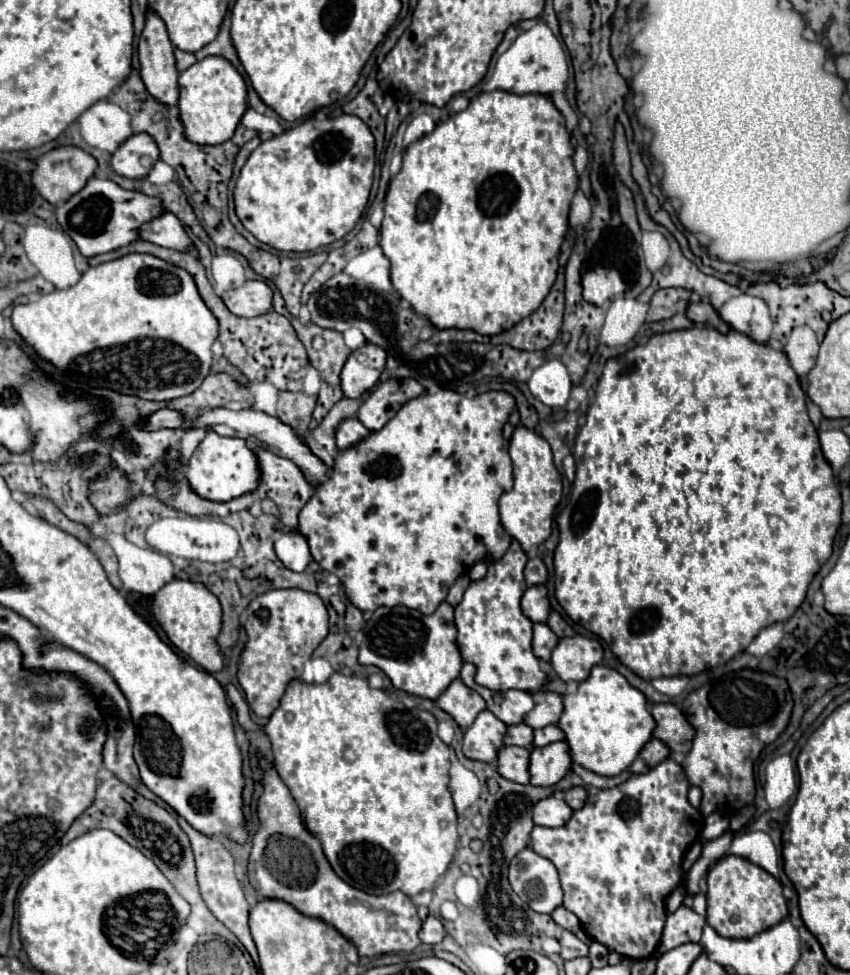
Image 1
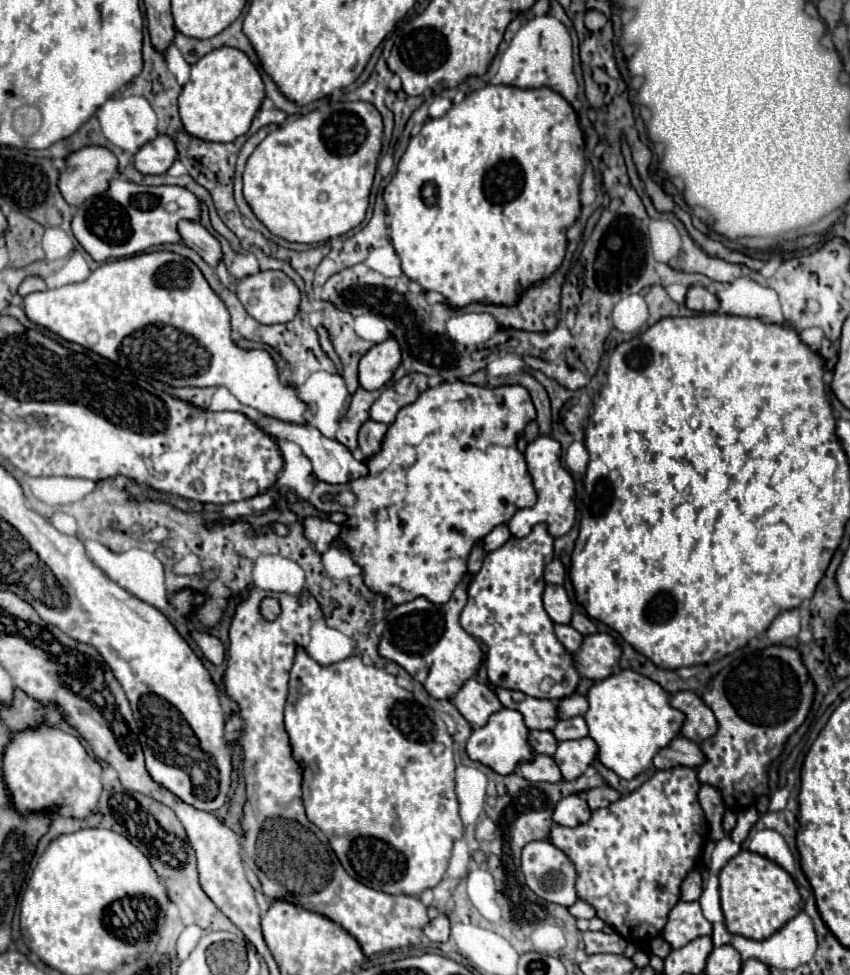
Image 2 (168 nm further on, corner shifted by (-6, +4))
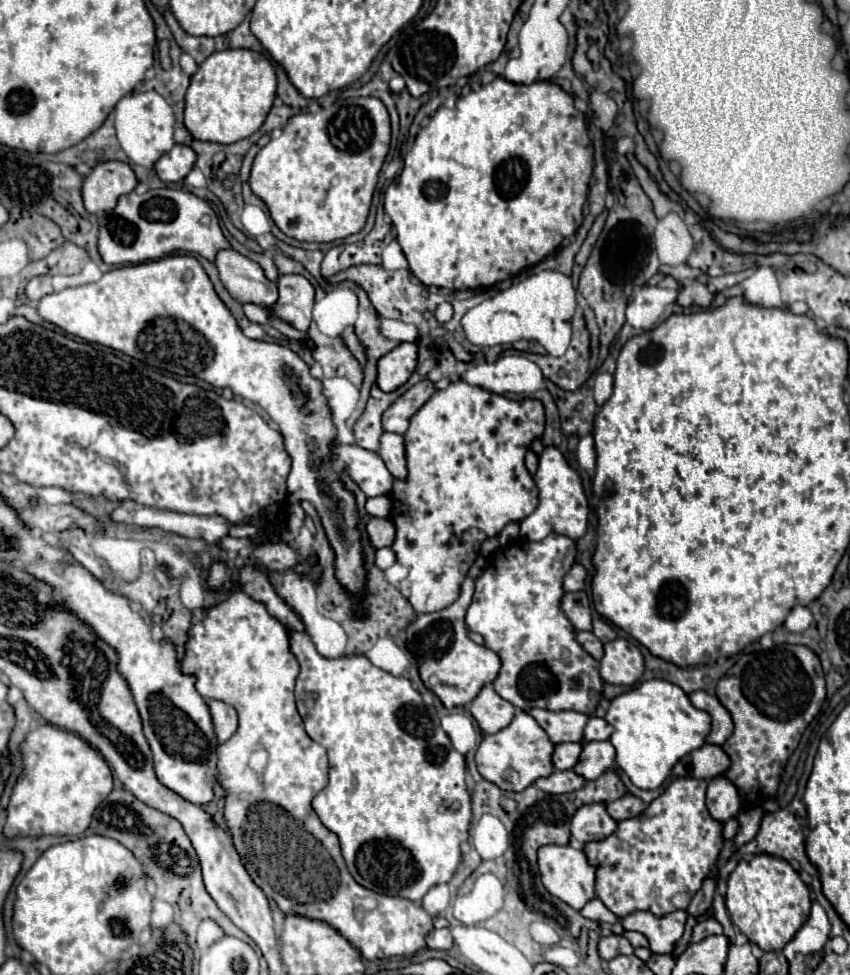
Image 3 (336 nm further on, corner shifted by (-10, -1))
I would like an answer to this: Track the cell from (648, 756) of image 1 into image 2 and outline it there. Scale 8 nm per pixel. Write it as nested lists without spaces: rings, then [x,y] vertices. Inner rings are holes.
[[[677,737],[669,747],[661,749],[655,757],[655,767],[657,769],[671,769],[671,767],[693,767],[697,769],[699,765],[705,763],[705,753],[701,747],[687,737]]]

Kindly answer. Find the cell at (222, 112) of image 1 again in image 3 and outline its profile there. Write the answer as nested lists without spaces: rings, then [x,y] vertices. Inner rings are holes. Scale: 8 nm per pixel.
[[[251,50],[213,52],[193,74],[185,94],[185,126],[193,138],[203,142],[233,144],[261,128],[273,106],[277,78],[271,62]]]

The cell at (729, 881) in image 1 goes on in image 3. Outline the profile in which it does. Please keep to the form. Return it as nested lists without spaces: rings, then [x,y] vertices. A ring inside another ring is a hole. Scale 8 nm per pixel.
[[[755,854],[749,860],[739,860],[737,868],[731,872],[727,880],[725,906],[731,922],[753,944],[757,944],[763,952],[777,952],[795,936],[795,932],[807,920],[811,898],[807,886],[787,860],[769,854]]]

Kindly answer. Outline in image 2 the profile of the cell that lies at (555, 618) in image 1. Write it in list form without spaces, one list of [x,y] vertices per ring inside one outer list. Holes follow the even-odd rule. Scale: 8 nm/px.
[[[575,613],[575,617],[571,619],[571,627],[575,627],[575,629],[577,629],[579,633],[583,633],[583,635],[593,635],[593,633],[597,633],[595,621],[593,621],[591,617],[583,615],[583,613]]]

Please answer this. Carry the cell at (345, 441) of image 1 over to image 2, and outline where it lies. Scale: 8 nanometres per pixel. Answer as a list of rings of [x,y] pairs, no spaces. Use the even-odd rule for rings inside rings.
[[[365,421],[363,429],[359,431],[359,449],[363,451],[365,457],[377,455],[381,451],[381,443],[385,439],[389,425],[385,423],[377,423],[377,421]]]

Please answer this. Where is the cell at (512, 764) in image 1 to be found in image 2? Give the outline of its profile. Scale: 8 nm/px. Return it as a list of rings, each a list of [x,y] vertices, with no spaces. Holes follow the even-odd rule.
[[[535,755],[535,765],[519,765],[519,773],[527,781],[557,783],[563,779],[557,763],[553,761],[553,757],[547,757],[547,755]]]

